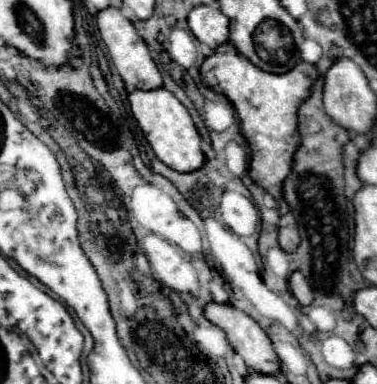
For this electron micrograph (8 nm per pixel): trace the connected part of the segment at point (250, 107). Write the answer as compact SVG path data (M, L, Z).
M230 42L220 44L212 56L208 56L202 66L200 74L212 74L216 78L212 90L226 96L240 120L240 134L250 146L250 168L248 174L250 178L270 192L278 202L280 202L280 234L278 234L278 244L286 252L294 252L300 238L296 230L296 220L290 214L284 198L282 198L282 182L288 176L288 170L292 168L292 150L300 144L300 138L296 134L296 110L304 98L308 98L308 90L318 76L316 66L308 62L298 62L290 72L286 74L270 74L248 62Z

